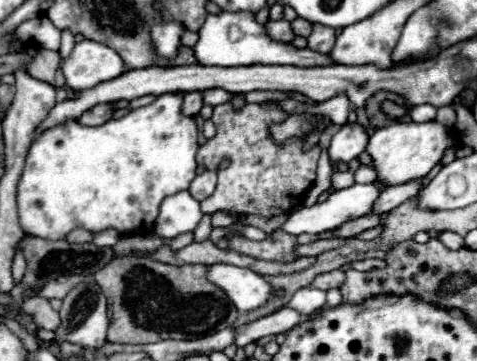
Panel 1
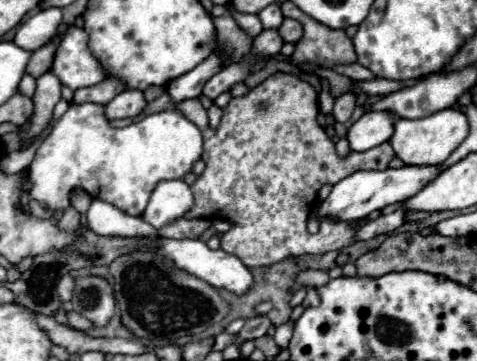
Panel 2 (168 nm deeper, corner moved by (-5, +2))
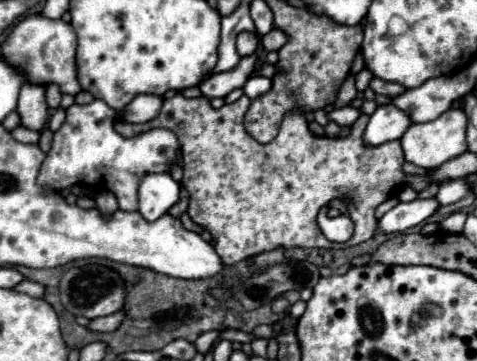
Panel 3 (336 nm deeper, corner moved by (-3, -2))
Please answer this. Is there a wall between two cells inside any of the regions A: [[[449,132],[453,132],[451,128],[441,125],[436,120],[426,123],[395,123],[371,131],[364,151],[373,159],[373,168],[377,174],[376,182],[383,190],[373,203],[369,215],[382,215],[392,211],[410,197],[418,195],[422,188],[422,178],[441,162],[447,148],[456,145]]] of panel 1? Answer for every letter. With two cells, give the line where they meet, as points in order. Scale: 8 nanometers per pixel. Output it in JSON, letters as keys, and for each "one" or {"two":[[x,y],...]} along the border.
{"A":{"two":[[421,179],[415,178],[401,185],[383,188]]}}

